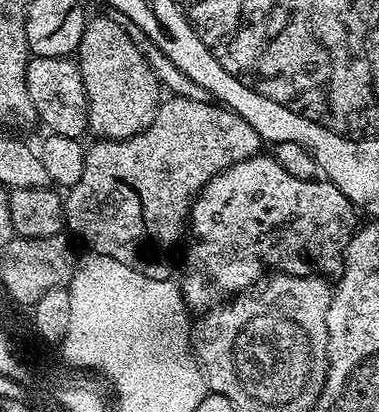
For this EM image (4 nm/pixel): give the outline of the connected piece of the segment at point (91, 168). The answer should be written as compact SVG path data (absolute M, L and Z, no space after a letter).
M173 95L161 100L160 110L154 115L154 123L150 123L150 127L146 127L138 135L119 139L96 139L93 142L93 145L89 144L86 149L85 167L83 168L82 177L66 193L64 219L67 228L72 230L76 225L84 225L83 240L85 242L108 241L107 256L118 259L118 263L126 263L126 267L136 269L140 273L147 273L150 279L158 279L159 281L165 280L166 273L156 268L167 259L168 252L172 249L172 244L179 237L183 238L185 236L188 211L192 208L193 197L199 193L200 189L211 177L218 175L223 169L238 163L242 159L250 159L257 156L261 152L260 145L262 146L262 139L258 135L258 131L254 131L254 127L250 127L250 123L246 119L242 119L242 115L238 115L233 109L219 103L213 103L211 100L195 101L194 99Z

